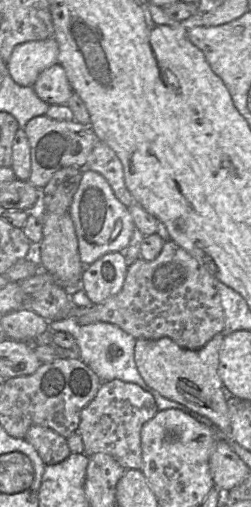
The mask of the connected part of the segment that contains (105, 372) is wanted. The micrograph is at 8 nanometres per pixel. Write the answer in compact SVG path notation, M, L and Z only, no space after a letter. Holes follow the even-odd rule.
M68 318L59 321L49 322L49 327L53 332L67 332L75 338L76 355L96 373L102 383L114 379L119 379L124 382L135 383L154 397L159 411L167 409L180 410L211 428L217 434L218 438L219 434L223 434L209 418L188 409L186 406L178 402L171 401L163 397L156 390L152 389L146 384L137 369L134 359L134 349L137 339L135 339L135 337L128 334L127 332L123 331L117 325L108 322L95 322L88 325L80 325L75 318ZM111 346L117 346L120 349L121 354L115 358L111 357L109 352Z

